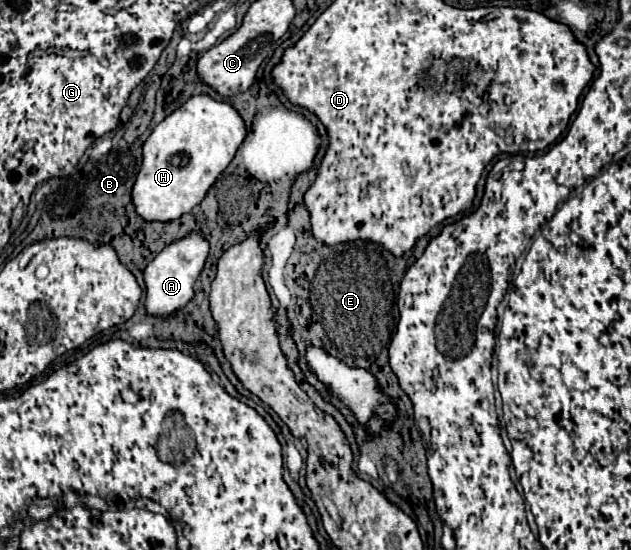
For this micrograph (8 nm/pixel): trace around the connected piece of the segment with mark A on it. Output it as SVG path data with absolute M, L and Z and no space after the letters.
M192 231L184 235L182 239L166 245L144 269L144 281L146 281L146 311L150 315L162 315L168 317L180 307L184 307L194 297L194 285L196 279L206 263L210 251L210 243L200 233Z

